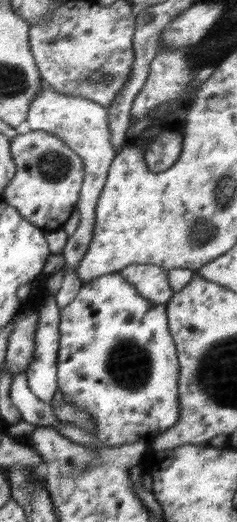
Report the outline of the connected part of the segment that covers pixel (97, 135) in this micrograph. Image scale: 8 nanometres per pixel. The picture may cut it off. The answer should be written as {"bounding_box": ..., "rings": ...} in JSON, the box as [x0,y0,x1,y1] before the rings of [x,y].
{"bounding_box":[27,82,116,310],"rings":[[[42,82],[43,89],[40,94],[31,102],[27,114],[27,123],[30,130],[46,130],[46,133],[58,136],[66,146],[82,159],[84,163],[83,184],[77,209],[80,213],[80,224],[76,232],[67,238],[67,243],[63,248],[62,256],[65,259],[63,267],[66,274],[61,284],[61,288],[55,295],[55,301],[59,310],[66,308],[78,294],[83,282],[77,278],[76,266],[84,258],[84,253],[88,250],[88,245],[92,240],[92,229],[94,228],[96,217],[95,208],[100,202],[100,194],[104,192],[107,174],[114,161],[116,152],[110,144],[110,128],[108,128],[108,109],[100,103],[88,100],[79,96],[70,96],[54,92],[47,83]]]}

